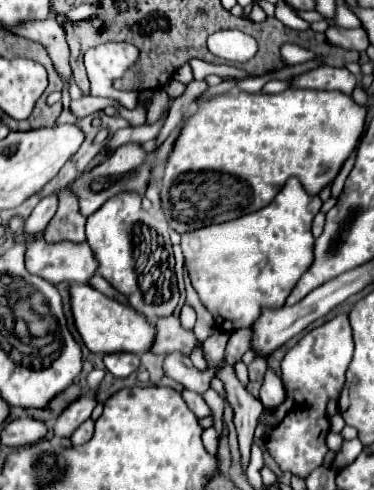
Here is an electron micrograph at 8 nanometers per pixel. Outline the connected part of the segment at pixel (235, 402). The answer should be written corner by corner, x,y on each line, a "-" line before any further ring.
225,364
217,376
223,380
227,390
227,402
235,410
235,428
239,434
239,450
241,450
241,470
245,472
249,466
253,432
263,412
263,404
257,398
253,398
247,392
247,388
243,388
243,384
235,376
235,370
229,364

